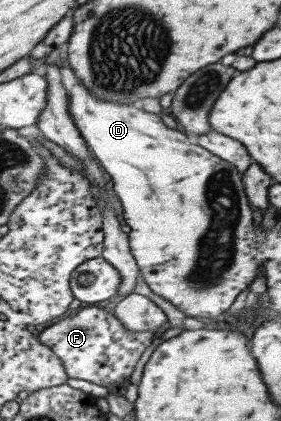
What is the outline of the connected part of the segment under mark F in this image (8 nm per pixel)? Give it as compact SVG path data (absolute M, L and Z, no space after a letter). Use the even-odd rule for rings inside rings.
M92 304L76 311L74 316L48 325L37 339L58 356L69 378L122 389L129 385L134 366L150 346L154 334L152 331L131 333L113 311L106 312L99 304Z

